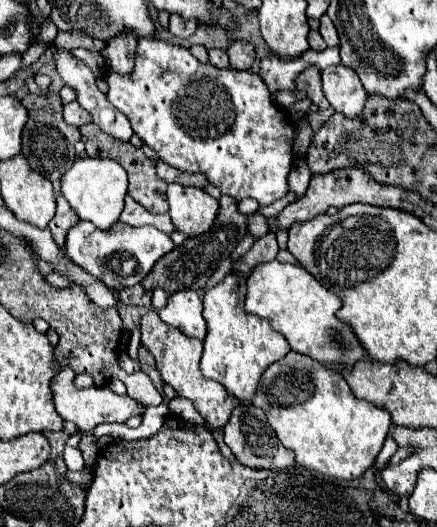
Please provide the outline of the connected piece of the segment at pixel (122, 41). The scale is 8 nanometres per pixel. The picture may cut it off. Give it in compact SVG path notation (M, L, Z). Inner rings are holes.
M120 34L106 42L106 48L102 50L102 56L106 58L106 64L110 70L120 74L130 74L134 70L134 54L136 54L138 40L134 34Z

